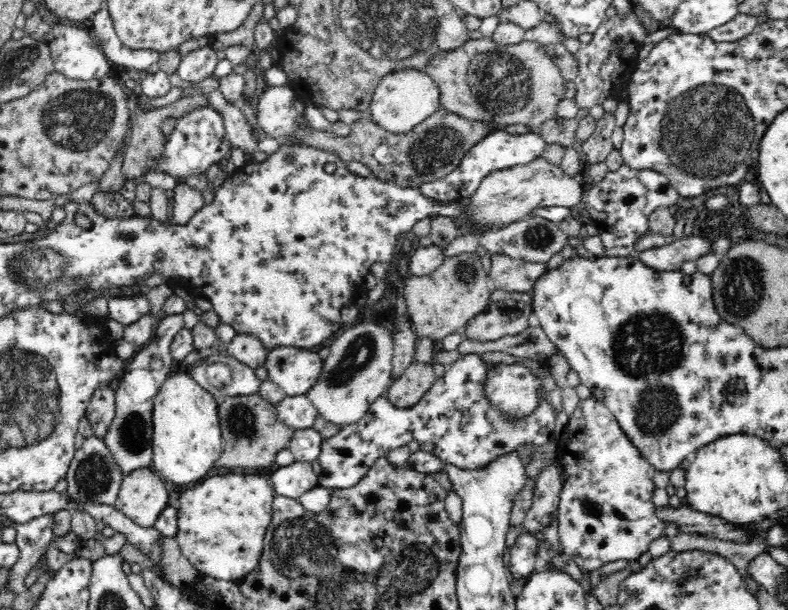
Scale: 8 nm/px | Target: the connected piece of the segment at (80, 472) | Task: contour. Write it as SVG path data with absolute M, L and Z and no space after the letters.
M92 434L84 439L81 448L75 451L72 464L66 478L68 479L67 494L78 502L98 502L114 505L123 482L123 473L113 464L112 454L104 445L102 438Z

